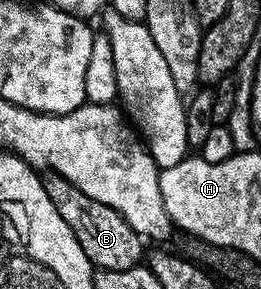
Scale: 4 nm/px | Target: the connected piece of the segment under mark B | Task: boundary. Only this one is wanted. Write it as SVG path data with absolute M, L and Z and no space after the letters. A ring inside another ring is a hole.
M47 173L42 183L48 192L48 200L52 200L64 224L72 228L72 236L76 236L80 248L84 248L84 256L88 256L98 270L127 270L143 261L144 239L135 232L132 224L128 224L128 220L124 220L124 216L120 216L120 212L108 208L108 204L100 204L100 200L92 200L92 196L84 196L76 184L64 180L59 174Z

